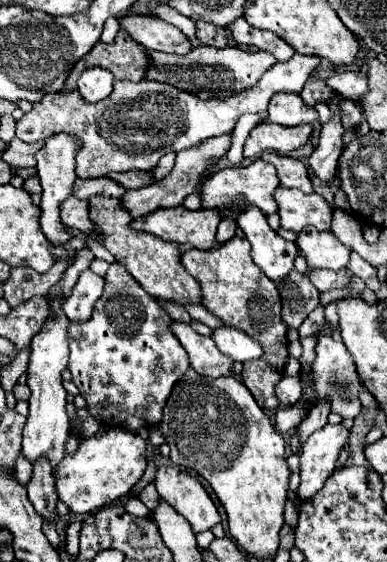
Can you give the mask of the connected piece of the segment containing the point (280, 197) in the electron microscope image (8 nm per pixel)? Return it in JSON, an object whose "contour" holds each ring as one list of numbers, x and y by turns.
{"contour":[[278,187,274,199,280,207,280,221,284,229,302,231,308,225,314,225,320,231,330,231,334,209,326,203,324,197,316,193,302,193,300,189]]}

